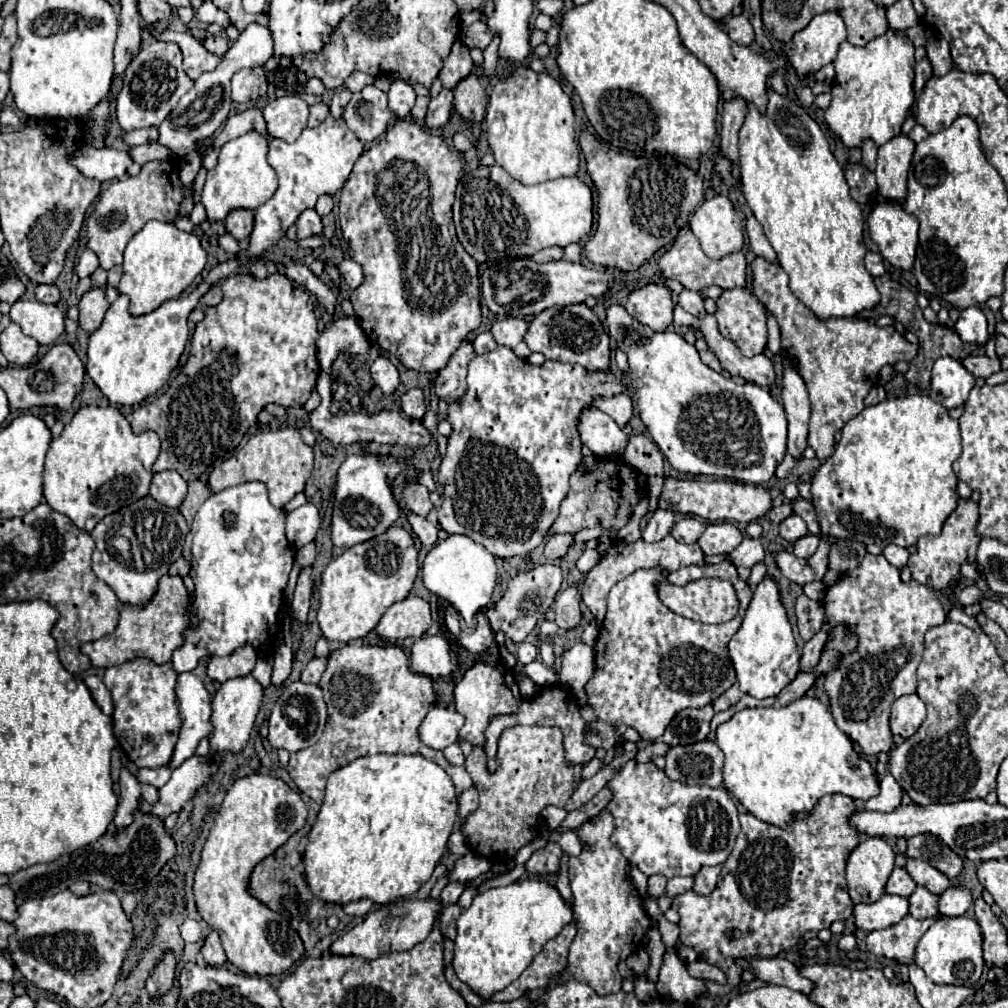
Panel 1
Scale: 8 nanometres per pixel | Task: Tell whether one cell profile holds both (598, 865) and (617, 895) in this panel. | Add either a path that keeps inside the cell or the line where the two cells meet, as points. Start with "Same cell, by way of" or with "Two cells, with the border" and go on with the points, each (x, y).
Same cell, by way of (604, 881)

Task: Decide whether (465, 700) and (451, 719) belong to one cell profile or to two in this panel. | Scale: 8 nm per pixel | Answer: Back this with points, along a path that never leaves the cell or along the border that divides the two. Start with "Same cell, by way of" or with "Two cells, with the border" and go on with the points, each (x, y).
Two cells, with the border (453, 704), (455, 704), (456, 711), (458, 711), (460, 715), (463, 715), (465, 719), (464, 726), (460, 729), (459, 732), (459, 742)

